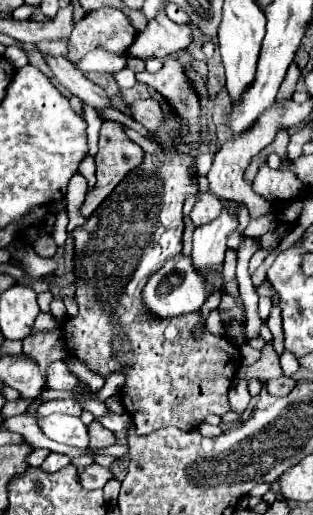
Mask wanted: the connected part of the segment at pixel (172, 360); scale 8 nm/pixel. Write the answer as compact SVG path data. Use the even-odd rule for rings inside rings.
M158 153L154 155L152 159L144 159L136 169L132 169L124 181L120 181L120 185L110 193L110 197L90 215L90 219L86 221L86 225L82 225L80 229L76 229L72 233L72 237L76 239L76 273L78 273L78 283L76 283L76 303L80 307L80 313L72 319L66 319L64 323L64 329L62 329L62 335L64 335L64 343L68 347L68 351L72 355L76 355L80 361L86 363L86 367L92 371L92 373L98 373L102 377L108 377L110 373L114 371L120 371L126 375L126 383L122 385L122 403L126 407L126 411L132 415L134 423L136 423L136 433L140 435L148 435L156 429L162 429L162 427L178 427L182 431L190 431L194 427L200 425L200 421L208 415L208 413L222 413L226 415L230 411L230 403L228 403L228 389L230 389L230 383L234 379L234 369L238 369L238 363L240 363L240 353L238 349L230 343L230 339L226 337L216 337L208 331L204 331L204 337L200 341L194 339L192 331L194 331L194 325L200 321L200 313L192 313L192 315L180 315L176 319L168 319L168 323L152 323L152 319L144 319L144 315L140 315L140 291L144 289L144 283L150 279L150 275L154 275L162 265L164 261L172 259L174 255L178 255L182 251L182 233L184 233L184 219L182 219L182 205L184 205L184 199L188 195L198 195L198 179L194 175L194 163L196 163L196 157L190 155L190 153Z

